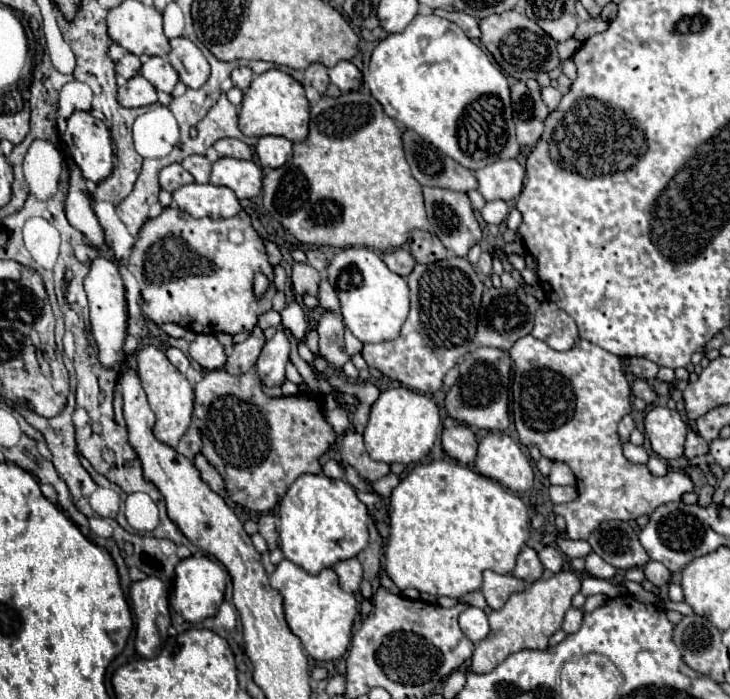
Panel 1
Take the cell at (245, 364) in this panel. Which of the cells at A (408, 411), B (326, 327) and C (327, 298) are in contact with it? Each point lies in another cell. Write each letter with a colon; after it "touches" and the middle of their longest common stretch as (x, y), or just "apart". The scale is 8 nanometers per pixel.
A: apart
B: apart
C: apart

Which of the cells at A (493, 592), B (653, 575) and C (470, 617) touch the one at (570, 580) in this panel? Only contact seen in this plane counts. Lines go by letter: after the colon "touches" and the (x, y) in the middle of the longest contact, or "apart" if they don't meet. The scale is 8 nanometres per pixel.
A: touches (508, 598)
B: apart
C: touches (488, 633)

